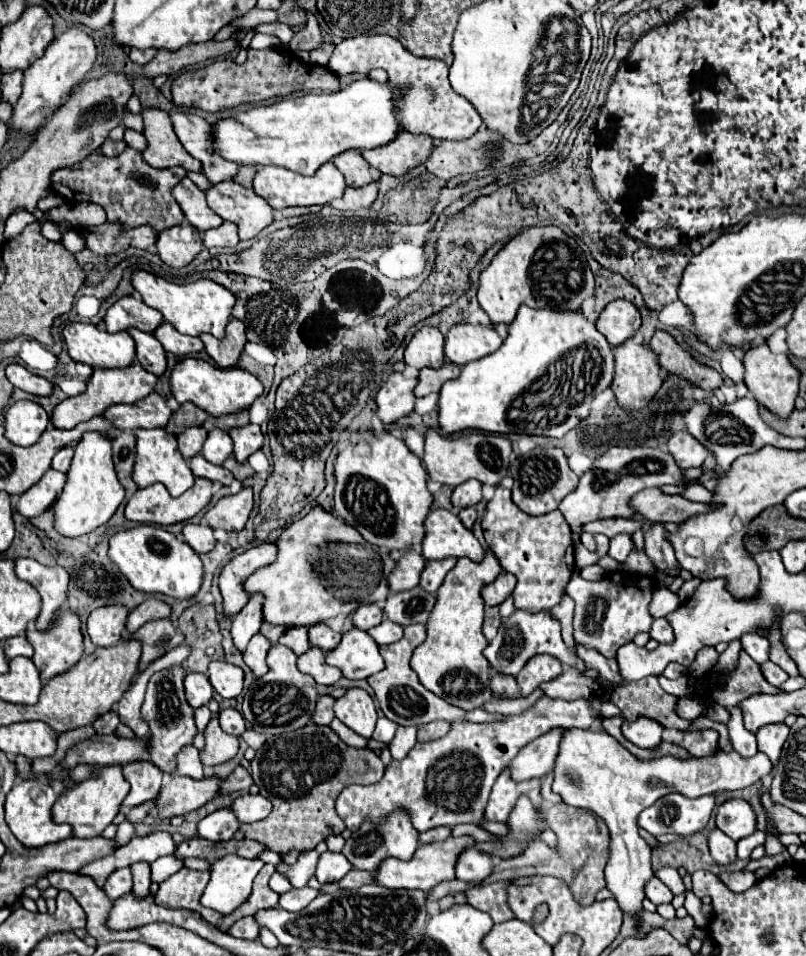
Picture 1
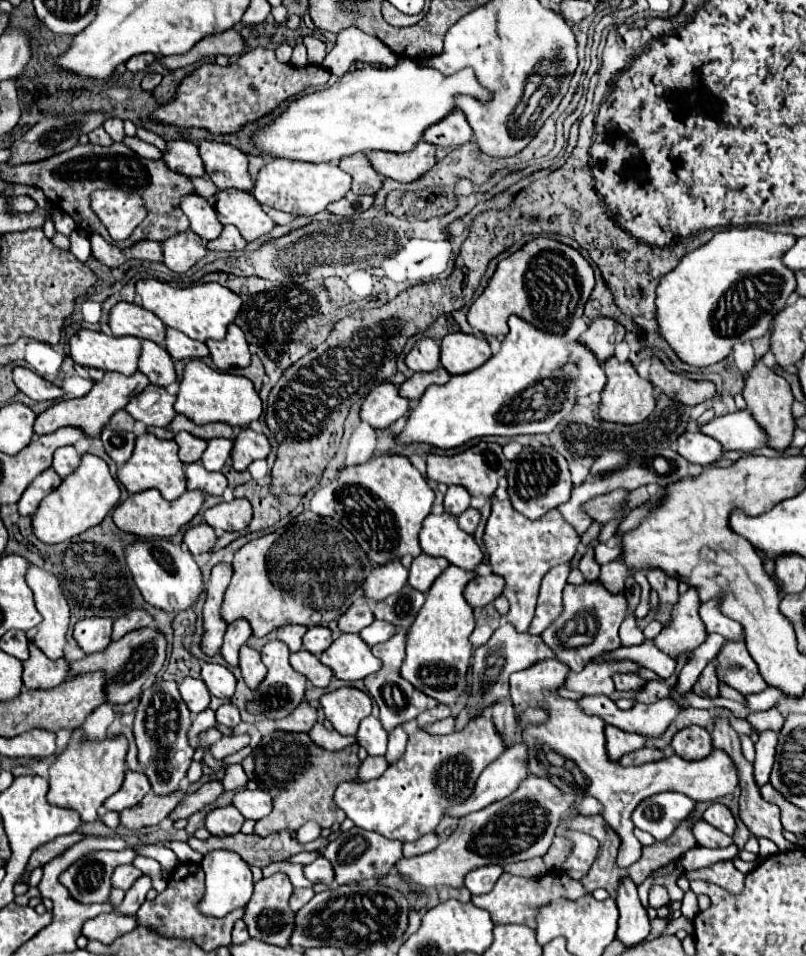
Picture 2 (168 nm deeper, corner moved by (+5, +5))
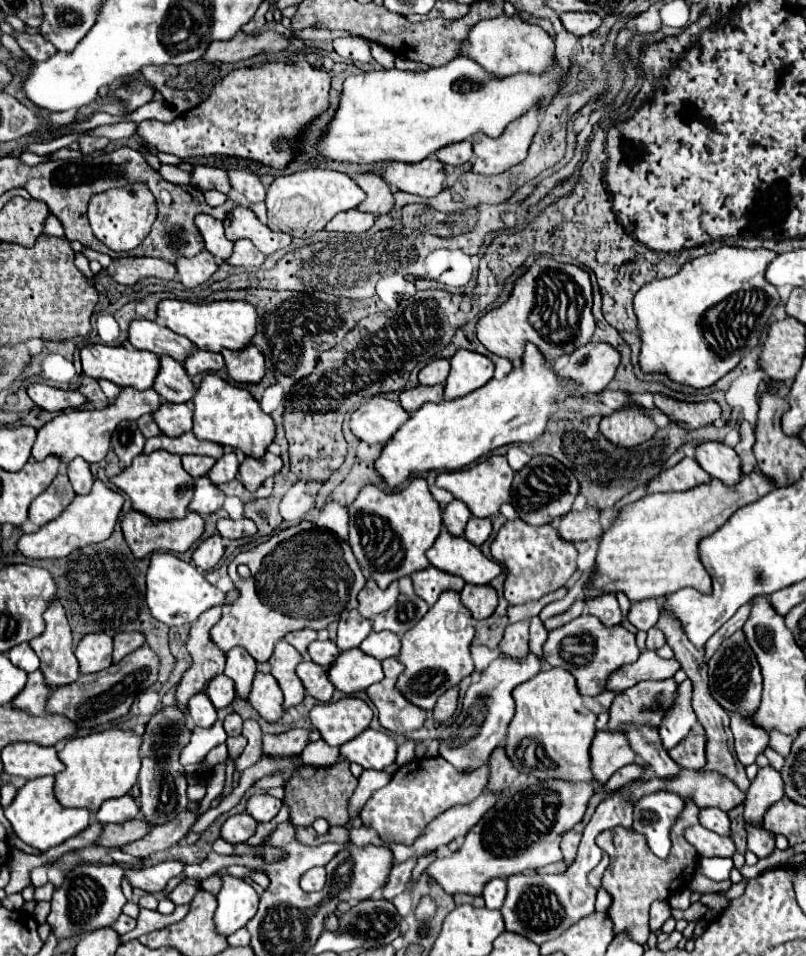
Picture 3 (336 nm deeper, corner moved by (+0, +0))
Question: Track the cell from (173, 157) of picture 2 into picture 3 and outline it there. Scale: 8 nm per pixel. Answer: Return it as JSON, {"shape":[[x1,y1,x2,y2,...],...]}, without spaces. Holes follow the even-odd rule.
{"shape":[[203,165,195,167,193,173,191,173,191,185,201,189,201,191,215,189,215,191,221,191,225,195,229,195,229,191,231,191,227,171,217,169,217,167,203,167]]}

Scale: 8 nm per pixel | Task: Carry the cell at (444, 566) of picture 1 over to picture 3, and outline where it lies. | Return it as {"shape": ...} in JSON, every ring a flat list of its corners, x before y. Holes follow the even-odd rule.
{"shape":[[427,567,423,571,415,571,411,575,413,579,413,589,415,593,427,603,427,605,435,605,439,595,443,591,461,591,465,581,461,577,455,577,455,575,449,575,449,573,443,573,435,567]]}

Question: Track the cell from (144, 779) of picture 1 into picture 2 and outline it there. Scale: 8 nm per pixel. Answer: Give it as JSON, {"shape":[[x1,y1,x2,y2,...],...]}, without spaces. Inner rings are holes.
{"shape":[[128,770,120,792,116,792,114,796,110,796,110,798,104,802,104,806,106,806,108,810,122,812,124,808,136,806,150,790,152,790,152,788,150,788,150,782,146,780,146,776,142,776,142,772,132,772,132,770]]}

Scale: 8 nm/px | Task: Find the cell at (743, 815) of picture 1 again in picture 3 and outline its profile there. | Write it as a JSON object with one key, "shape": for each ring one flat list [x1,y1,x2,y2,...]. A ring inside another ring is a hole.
{"shape":[[701,809,699,813,699,823,703,827,707,827,709,831,715,831,719,835,729,835,729,817,727,813,719,811,719,809]]}

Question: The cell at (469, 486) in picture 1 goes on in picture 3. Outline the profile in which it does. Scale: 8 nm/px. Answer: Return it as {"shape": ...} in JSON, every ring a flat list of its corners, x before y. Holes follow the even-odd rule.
{"shape":[[457,499,451,501,451,503,447,505,447,509,443,511,443,525,445,525,445,529,447,529,451,535,455,535,455,537,461,537,461,535,463,535,465,525,467,525,469,519,471,519,469,507,467,507,465,503,457,501]]}

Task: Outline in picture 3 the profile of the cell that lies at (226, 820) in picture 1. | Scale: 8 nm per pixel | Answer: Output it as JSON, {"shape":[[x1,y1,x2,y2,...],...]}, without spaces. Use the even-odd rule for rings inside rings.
{"shape":[[249,813,229,817,221,827,221,837,229,843,245,843,257,829,257,821]]}

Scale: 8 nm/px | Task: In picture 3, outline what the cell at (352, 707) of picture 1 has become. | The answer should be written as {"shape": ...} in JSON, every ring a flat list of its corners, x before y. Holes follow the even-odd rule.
{"shape":[[345,697,335,703,319,703,309,711,313,727,321,733,321,739,331,747,355,739,373,719,371,707,355,697]]}

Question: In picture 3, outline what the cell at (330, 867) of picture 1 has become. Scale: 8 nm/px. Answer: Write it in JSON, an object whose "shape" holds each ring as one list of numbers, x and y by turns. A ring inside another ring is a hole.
{"shape":[[313,867,301,877,301,889,303,891,319,891,325,887,325,867]]}

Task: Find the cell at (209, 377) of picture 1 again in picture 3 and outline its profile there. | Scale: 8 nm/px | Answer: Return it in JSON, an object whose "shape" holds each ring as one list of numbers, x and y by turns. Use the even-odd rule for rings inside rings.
{"shape":[[215,373,205,375,201,387,193,397,193,405,193,433,199,441,213,441,223,447,239,449,247,457,259,459,275,439,275,423,267,413,263,413,253,395,237,385,223,381]]}

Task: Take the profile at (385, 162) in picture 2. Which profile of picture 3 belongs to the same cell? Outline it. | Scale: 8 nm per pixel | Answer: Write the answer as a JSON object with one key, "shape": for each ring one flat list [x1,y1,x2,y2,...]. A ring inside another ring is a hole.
{"shape":[[427,157,415,165,387,163,383,179,399,191,421,197,435,197,445,183,445,165,435,157]]}

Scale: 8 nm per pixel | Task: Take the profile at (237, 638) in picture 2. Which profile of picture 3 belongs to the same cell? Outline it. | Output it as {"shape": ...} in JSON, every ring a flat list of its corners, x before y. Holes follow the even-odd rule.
{"shape":[[235,647,227,653,225,675,233,679,235,693,243,701,249,701,249,691,251,691,251,683,253,683,255,673,257,673,257,663,255,663,255,659,251,659,247,655,247,651,243,651,241,647]]}

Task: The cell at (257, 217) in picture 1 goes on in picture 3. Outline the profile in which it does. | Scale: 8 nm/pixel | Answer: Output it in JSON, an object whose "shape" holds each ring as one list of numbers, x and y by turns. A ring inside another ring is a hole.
{"shape":[[247,207,233,209,233,213,229,217,229,229,227,229,225,235,227,235,229,241,249,239,263,255,271,255,271,253,275,253,279,249,285,249,291,243,291,239,293,239,287,233,271,231]]}

